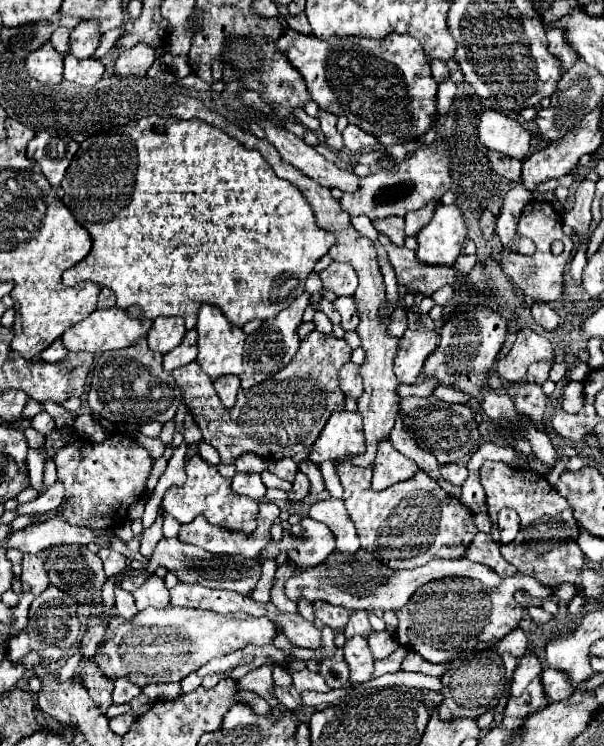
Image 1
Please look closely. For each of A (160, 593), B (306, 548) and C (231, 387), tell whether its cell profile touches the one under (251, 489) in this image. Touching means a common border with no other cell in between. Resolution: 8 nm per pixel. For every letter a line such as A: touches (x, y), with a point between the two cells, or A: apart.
A: apart
B: apart
C: apart

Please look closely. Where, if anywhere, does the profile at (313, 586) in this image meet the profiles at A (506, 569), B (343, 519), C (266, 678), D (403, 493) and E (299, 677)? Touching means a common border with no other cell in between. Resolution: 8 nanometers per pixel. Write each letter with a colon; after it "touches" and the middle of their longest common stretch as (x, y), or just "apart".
A: touches (483, 564)
B: touches (347, 554)
C: apart
D: touches (406, 569)
E: apart

